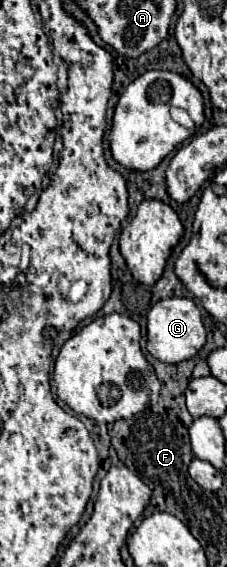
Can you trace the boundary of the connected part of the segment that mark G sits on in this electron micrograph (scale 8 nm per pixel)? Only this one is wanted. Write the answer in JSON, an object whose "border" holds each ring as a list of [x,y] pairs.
{"border":[[[170,297],[158,301],[148,313],[148,351],[152,357],[164,363],[180,363],[192,359],[206,343],[206,329],[200,319],[200,311],[192,299]]]}

